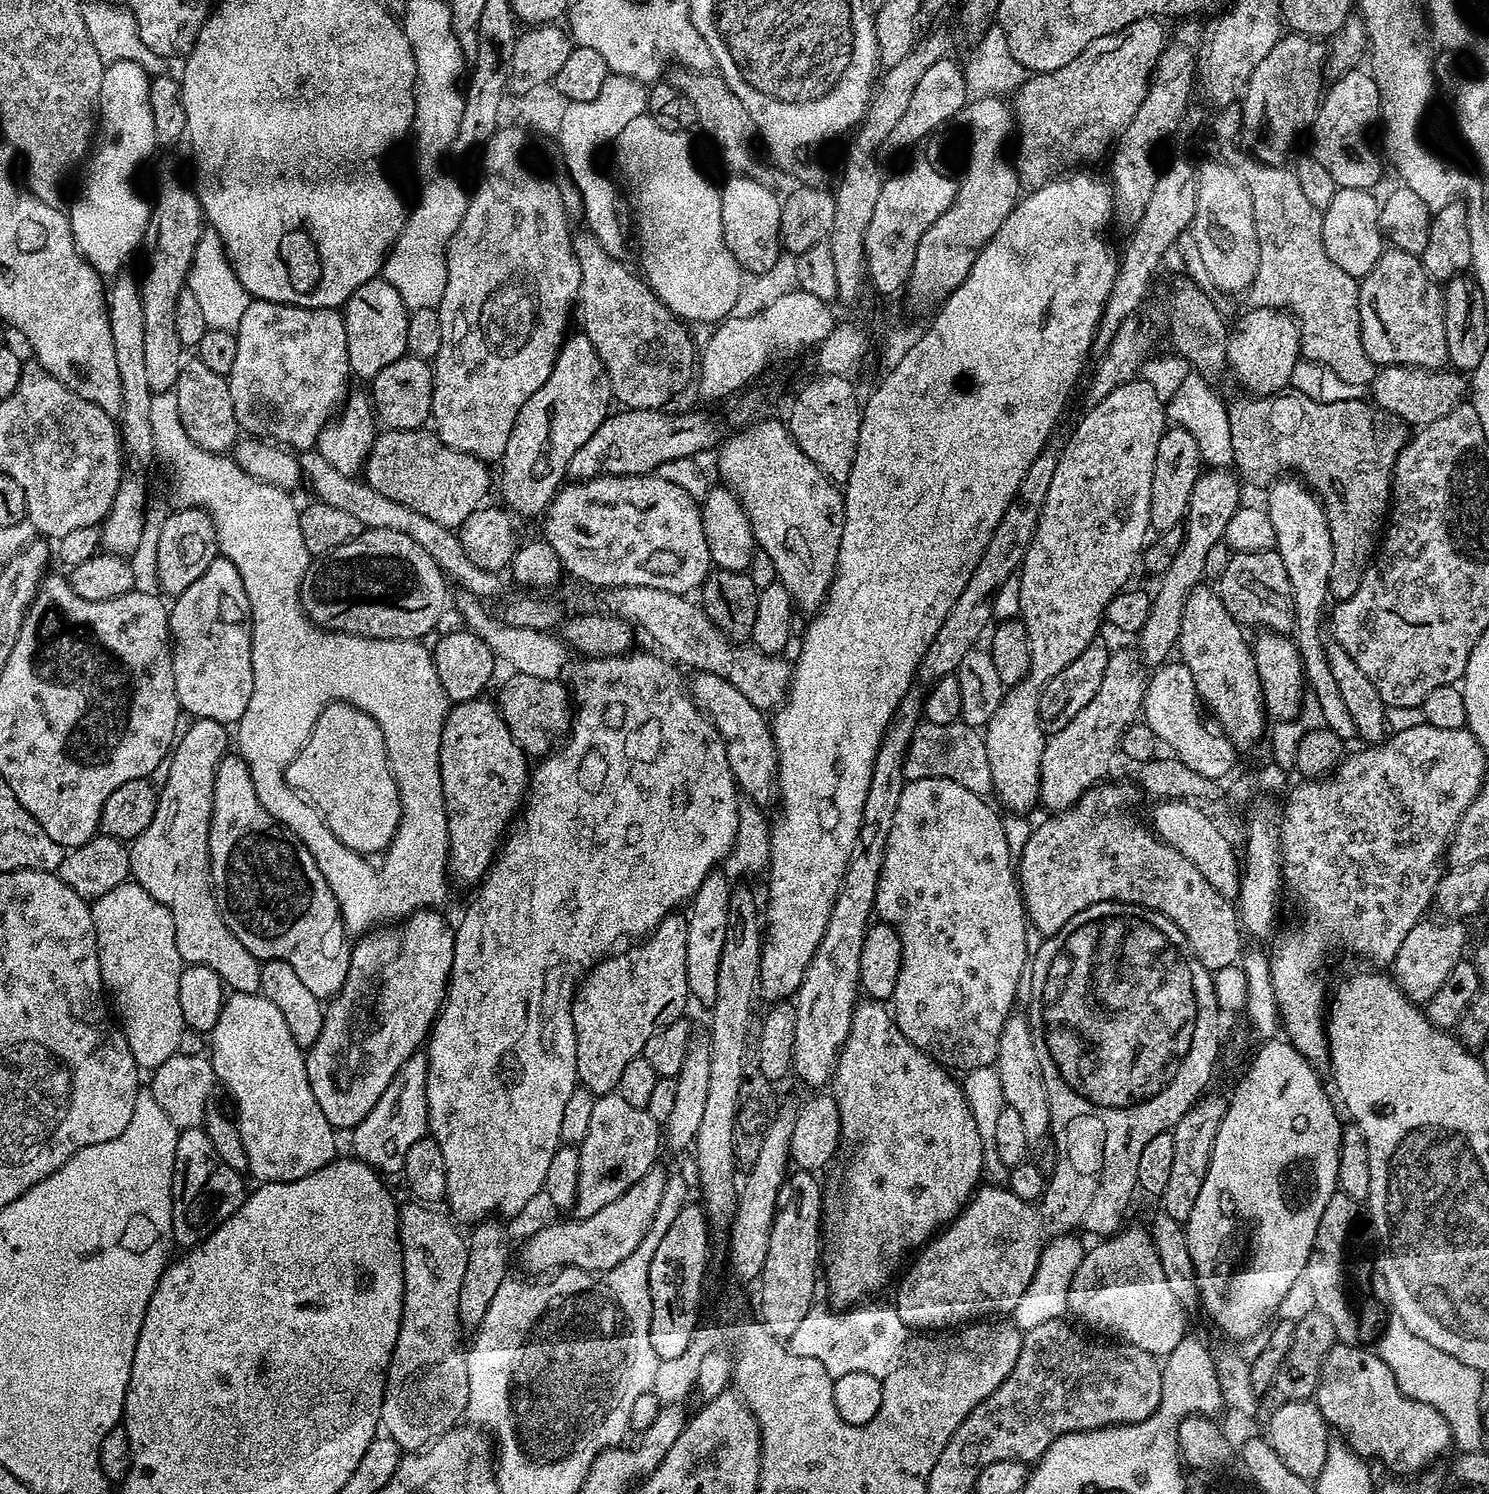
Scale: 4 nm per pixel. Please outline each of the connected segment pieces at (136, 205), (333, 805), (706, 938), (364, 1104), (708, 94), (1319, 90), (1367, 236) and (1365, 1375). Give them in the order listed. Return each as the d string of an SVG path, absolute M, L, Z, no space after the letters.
M125 60L111 61L105 67L102 78L102 90L98 101L98 140L100 145L95 145L90 159L87 161L88 173L84 176L84 185L72 204L72 210L67 213L68 220L72 224L72 234L76 239L76 245L81 254L93 264L101 277L112 278L121 271L124 259L135 248L139 249L144 242L144 236L148 233L148 218L150 204L146 199L136 193L132 185L132 175L140 168L140 163L151 154L152 148L157 147L154 134L154 114L150 114L150 86L152 85L150 74L138 62L126 62Z
M333 702L321 708L318 722L314 722L310 738L302 750L288 764L284 771L284 781L302 793L324 814L324 820L332 827L331 835L343 847L354 854L359 848L380 848L393 837L400 824L400 791L384 768L384 735L374 718L353 704Z
M714 870L704 879L690 901L692 912L688 916L686 978L691 999L704 1006L712 1005L718 994L718 964L722 962L722 944L726 942L731 897L729 877L723 871Z
M418 908L407 918L369 930L357 940L360 941L357 944L355 941L350 948L352 957L344 988L327 1005L322 1034L318 1034L318 1042L307 1049L304 1057L310 1090L314 1090L322 1114L326 1114L336 1130L351 1130L360 1124L374 1110L378 1098L382 1098L382 1090L390 1086L390 1078L398 1074L402 1062L417 1055L427 1041L448 994L456 930L453 921L448 921L440 910Z
M676 66L667 73L666 80L678 90L682 90L682 94L686 94L686 98L690 98L690 102L694 102L696 124L704 127L705 134L716 143L716 148L720 151L725 166L732 168L728 170L741 176L754 178L770 189L779 189L779 178L771 176L760 165L760 160L756 157L758 133L754 118L750 118L750 110L746 110L746 106L742 106L742 102L738 102L738 94L734 94L734 90L730 90L730 86L724 81L723 76L715 71L697 72L694 68Z
M1284 34L1274 50L1254 66L1254 74L1250 74L1244 85L1244 104L1239 105L1239 110L1244 119L1244 132L1252 135L1256 143L1254 155L1257 160L1264 164L1283 165L1284 155L1291 150L1292 143L1311 129L1326 88L1325 59L1326 48L1319 39Z
M1337 187L1334 202L1322 212L1322 242L1330 262L1334 262L1338 270L1346 270L1346 274L1357 278L1370 274L1386 250L1386 243L1380 237L1380 208L1372 195L1367 188Z
M1337 1342L1336 1345L1328 1351L1326 1358L1324 1359L1324 1365L1322 1366L1320 1381L1316 1387L1314 1402L1318 1406L1318 1410L1322 1410L1324 1420L1328 1423L1328 1425L1335 1429L1335 1431L1337 1428L1337 1430L1344 1435L1341 1436L1343 1443L1347 1444L1349 1448L1355 1450L1359 1456L1371 1458L1373 1461L1375 1461L1374 1459L1381 1460L1381 1462L1384 1463L1390 1471L1397 1472L1397 1474L1400 1475L1397 1477L1415 1477L1417 1474L1424 1472L1429 1466L1435 1465L1435 1460L1438 1459L1439 1456L1447 1450L1447 1448L1451 1449L1453 1447L1450 1426L1447 1425L1445 1418L1442 1418L1442 1414L1440 1414L1438 1410L1432 1408L1432 1406L1424 1404L1424 1402L1411 1400L1407 1397L1406 1394L1398 1388L1398 1382L1395 1381L1394 1374L1391 1372L1390 1367L1386 1366L1386 1362L1384 1362L1375 1351L1370 1350L1370 1352L1367 1352L1366 1349L1360 1347L1361 1346L1357 1346L1356 1344L1342 1344Z

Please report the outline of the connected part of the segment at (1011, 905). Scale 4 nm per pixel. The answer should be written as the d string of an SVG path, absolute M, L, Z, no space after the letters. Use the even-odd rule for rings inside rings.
M950 778L907 781L902 790L902 798L898 798L894 827L890 829L890 838L884 851L884 865L878 878L878 894L874 909L875 915L895 929L902 942L902 970L898 974L898 986L894 986L894 994L890 1001L890 1011L898 1030L902 1030L904 1037L914 1046L918 1046L918 1050L922 1050L949 1070L961 1068L961 1073L964 1074L971 1068L995 1065L1000 1054L1002 1028L1008 1017L1013 1015L1012 1003L1015 1002L1016 991L1020 988L1020 975L1023 972L1025 975L1026 965L1030 960L1030 928L1026 923L1024 897L1020 894L1018 876L1014 871L1014 852L1008 849L1008 836L1004 833L1004 824L1000 821L999 814L987 804L988 802L985 797L974 794L974 790L966 790L966 786Z

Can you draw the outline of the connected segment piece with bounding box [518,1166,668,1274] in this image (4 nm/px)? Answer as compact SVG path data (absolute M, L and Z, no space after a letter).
M654 1166L642 1178L638 1178L638 1182L634 1182L634 1186L630 1186L630 1190L623 1192L618 1198L614 1198L614 1202L610 1202L610 1206L602 1206L602 1210L598 1210L598 1214L594 1214L585 1220L569 1218L565 1224L548 1224L545 1228L540 1228L528 1241L524 1244L524 1249L519 1249L518 1260L521 1260L530 1271L536 1272L532 1274L544 1274L547 1268L556 1270L559 1268L581 1268L587 1272L605 1272L614 1266L618 1266L618 1262L626 1262L626 1258L630 1258L630 1254L634 1254L634 1250L638 1250L638 1244L642 1242L642 1238L646 1238L646 1232L650 1230L650 1226L654 1222L654 1214L658 1214L658 1204L662 1202L662 1194L668 1185L668 1176L666 1172L660 1169L660 1166Z

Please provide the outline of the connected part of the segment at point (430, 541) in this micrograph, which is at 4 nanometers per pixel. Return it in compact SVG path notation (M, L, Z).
M306 450L299 455L301 475L309 482L311 488L316 492L315 496L321 503L338 507L354 518L358 518L364 526L374 529L398 530L399 533L412 537L414 542L427 550L436 562L439 563L445 575L451 579L456 578L457 582L467 592L481 598L496 596L500 592L500 576L490 570L484 570L480 566L473 564L462 550L460 537L453 530L444 526L439 526L438 522L431 521L424 514L416 510L411 510L408 506L403 506L400 502L395 502L384 494L374 490L368 482L356 476L341 474L330 462L326 461L318 450Z

